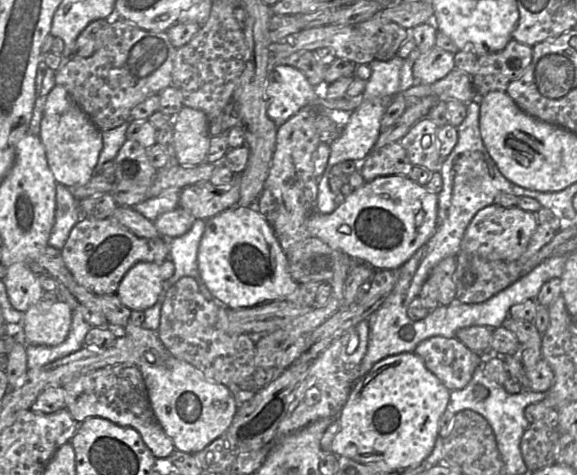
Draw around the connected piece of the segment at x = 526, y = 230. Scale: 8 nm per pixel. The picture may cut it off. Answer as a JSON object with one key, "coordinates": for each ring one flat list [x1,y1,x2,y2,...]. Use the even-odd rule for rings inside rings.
{"coordinates":[[493,203,472,218,463,236,461,251,491,261,515,261,525,252,537,225,536,213,524,211,518,206,504,208]]}

